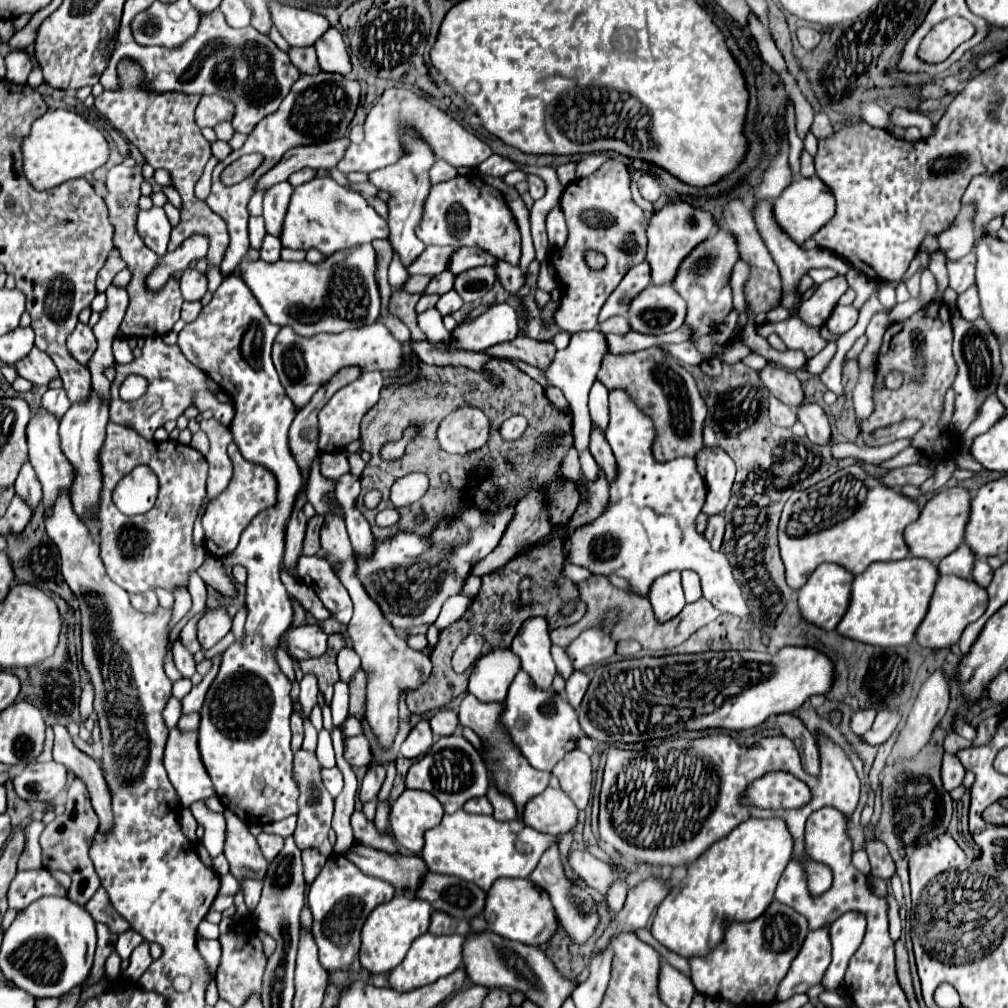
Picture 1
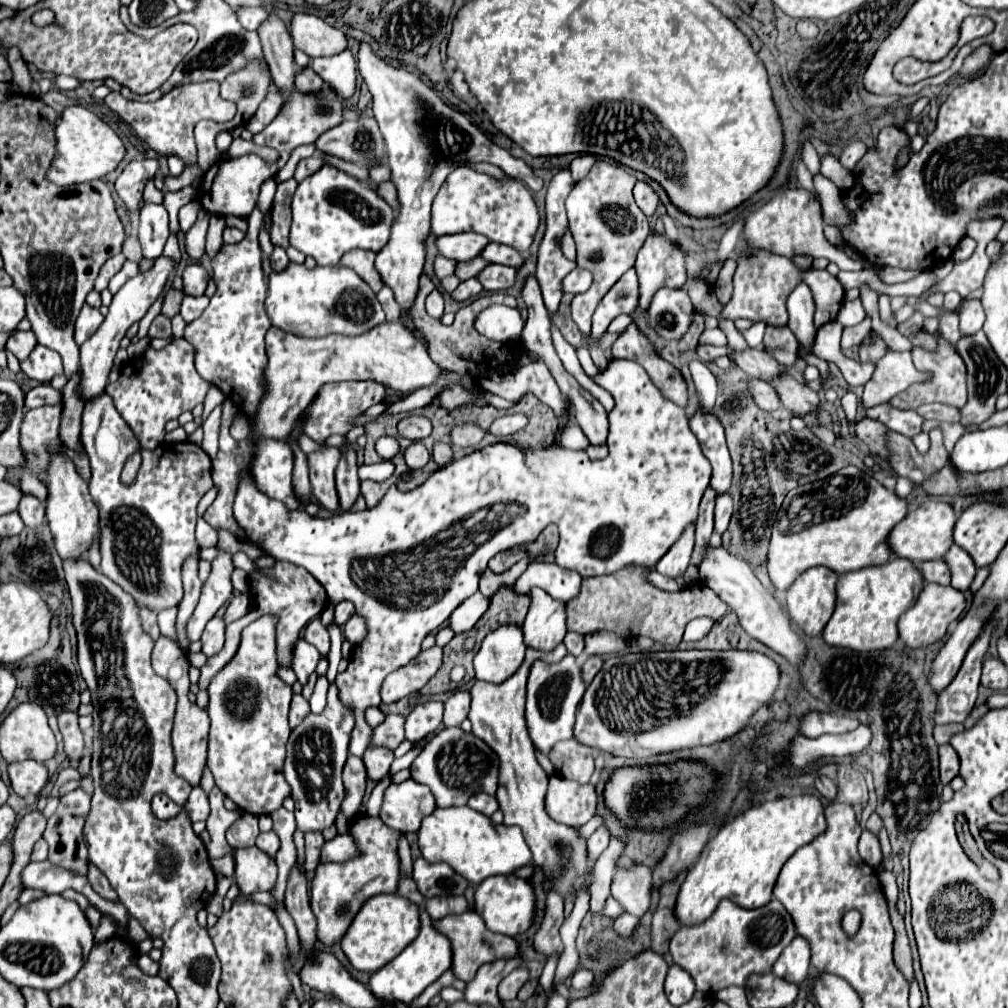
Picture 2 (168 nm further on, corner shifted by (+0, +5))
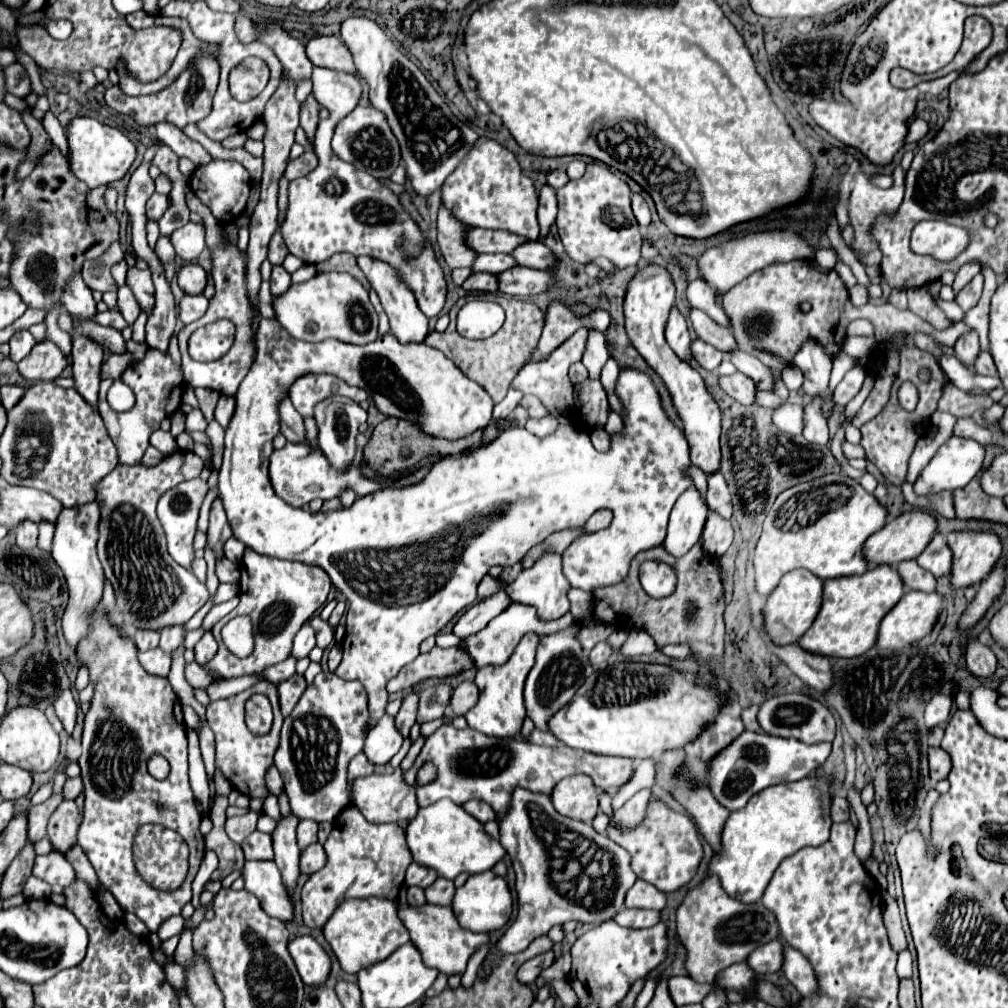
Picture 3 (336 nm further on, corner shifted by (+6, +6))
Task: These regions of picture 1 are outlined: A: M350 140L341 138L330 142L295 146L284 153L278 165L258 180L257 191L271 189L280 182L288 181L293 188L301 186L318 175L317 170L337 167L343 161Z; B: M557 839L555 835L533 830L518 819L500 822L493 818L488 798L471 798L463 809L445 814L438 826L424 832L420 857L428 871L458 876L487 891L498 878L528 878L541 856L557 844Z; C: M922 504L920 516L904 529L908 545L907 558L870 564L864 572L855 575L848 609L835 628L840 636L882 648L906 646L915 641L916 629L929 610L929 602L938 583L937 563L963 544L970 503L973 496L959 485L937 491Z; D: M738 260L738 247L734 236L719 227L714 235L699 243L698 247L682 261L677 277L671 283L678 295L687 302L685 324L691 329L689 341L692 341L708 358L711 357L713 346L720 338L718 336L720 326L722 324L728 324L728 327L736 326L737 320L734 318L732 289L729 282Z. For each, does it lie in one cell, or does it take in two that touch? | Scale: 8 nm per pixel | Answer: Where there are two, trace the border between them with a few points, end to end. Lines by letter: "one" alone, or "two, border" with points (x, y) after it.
A: two, border (316, 171), (313, 168), (300, 168), (287, 180)
B: two, border (463, 808), (471, 813), (492, 815)
C: two, border (909, 555), (924, 557), (936, 563)
D: one

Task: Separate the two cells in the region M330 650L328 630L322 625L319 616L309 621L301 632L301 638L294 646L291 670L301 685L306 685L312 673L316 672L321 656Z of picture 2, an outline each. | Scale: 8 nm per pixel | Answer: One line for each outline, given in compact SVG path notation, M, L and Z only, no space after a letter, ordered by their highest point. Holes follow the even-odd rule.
M316 616L313 621L309 621L309 624L301 632L301 639L314 645L314 648L320 652L321 656L326 656L330 650L329 633L322 625L319 616Z
M299 638L299 641L294 646L291 670L294 670L297 681L302 686L306 685L310 675L316 672L316 665L318 665L320 658L320 652L314 648L314 645Z

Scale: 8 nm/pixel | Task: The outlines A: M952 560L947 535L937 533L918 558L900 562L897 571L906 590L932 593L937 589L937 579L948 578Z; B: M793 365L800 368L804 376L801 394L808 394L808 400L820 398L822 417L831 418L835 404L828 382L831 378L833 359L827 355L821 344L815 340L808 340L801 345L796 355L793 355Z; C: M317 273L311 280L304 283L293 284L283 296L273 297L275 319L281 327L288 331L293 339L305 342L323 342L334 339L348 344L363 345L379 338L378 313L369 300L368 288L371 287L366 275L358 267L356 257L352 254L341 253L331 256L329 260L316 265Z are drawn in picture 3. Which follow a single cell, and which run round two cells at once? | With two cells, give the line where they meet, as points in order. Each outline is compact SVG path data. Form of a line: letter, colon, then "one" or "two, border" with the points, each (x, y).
A: two, border (915, 559), (921, 567), (926, 569), (936, 579)
B: one
C: two, border (317, 273), (344, 271), (355, 277), (367, 288)

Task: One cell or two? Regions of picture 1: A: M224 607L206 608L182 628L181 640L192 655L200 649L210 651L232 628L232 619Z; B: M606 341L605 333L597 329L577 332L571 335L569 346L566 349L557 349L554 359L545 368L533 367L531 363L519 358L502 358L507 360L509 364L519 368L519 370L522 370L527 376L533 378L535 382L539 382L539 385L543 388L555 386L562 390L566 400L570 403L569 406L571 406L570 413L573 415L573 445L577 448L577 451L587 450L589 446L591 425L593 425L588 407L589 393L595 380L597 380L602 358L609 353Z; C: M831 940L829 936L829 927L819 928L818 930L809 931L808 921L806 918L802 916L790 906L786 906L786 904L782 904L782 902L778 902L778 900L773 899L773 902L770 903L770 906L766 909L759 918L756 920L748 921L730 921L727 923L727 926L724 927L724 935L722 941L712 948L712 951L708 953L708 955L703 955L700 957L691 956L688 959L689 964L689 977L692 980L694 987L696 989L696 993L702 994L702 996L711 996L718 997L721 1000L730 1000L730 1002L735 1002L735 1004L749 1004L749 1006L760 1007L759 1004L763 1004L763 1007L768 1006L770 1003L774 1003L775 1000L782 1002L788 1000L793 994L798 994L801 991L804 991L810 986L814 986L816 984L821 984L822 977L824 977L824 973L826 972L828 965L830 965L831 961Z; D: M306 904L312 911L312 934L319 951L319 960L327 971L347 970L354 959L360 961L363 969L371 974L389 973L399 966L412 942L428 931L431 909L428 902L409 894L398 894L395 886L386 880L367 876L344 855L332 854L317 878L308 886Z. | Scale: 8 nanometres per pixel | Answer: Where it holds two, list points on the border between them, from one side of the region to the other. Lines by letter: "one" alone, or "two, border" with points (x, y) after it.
A: two, border (205, 610), (196, 624), (196, 636), (201, 648)
B: one
C: two, border (808, 930), (797, 953), (778, 983), (775, 999)
D: two, border (397, 894), (388, 901), (380, 903), (363, 922), (360, 930), (360, 945), (357, 958)

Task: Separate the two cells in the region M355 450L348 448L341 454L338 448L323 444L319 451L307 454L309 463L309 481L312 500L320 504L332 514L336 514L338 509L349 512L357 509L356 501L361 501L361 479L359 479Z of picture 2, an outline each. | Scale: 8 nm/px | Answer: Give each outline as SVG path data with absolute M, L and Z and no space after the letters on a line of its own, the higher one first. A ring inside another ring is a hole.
M323 444L319 451L307 454L312 500L332 514L340 509L335 487L335 470L340 462L341 451Z
M348 448L341 454L335 470L335 487L343 512L357 509L356 501L361 501L361 479L359 479L355 450Z

